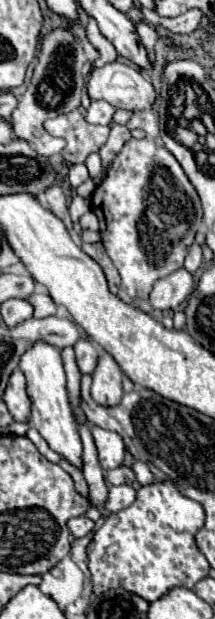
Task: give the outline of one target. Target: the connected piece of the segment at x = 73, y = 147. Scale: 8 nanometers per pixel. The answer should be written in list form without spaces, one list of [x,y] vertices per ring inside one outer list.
[[[80,106],[74,112],[44,122],[44,128],[50,136],[66,140],[66,146],[62,150],[62,158],[66,164],[84,164],[88,154],[98,152],[108,140],[110,128],[88,124],[84,114],[86,110]]]

